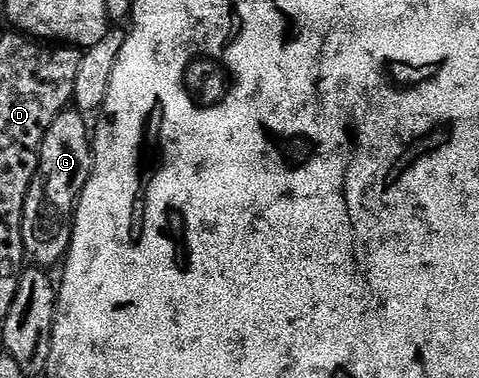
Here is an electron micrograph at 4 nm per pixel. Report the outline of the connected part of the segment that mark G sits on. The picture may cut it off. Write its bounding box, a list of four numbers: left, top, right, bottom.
[22,109,94,269]

